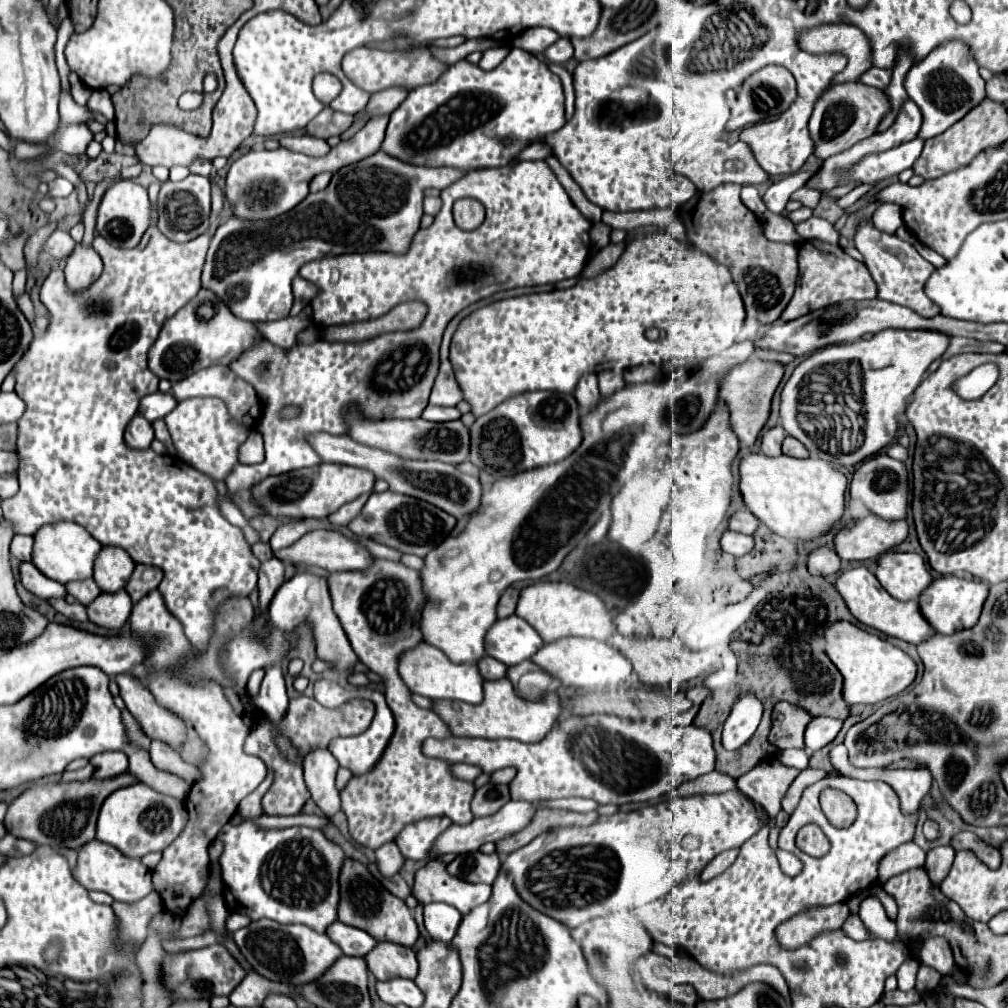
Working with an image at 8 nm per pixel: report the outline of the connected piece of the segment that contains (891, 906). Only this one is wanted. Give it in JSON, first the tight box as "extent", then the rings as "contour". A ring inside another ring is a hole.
{"extent":[870,887,898,921],"contour":[[[872,887],[870,889],[870,893],[874,893],[874,895],[878,895],[880,897],[880,901],[882,901],[882,905],[884,905],[884,909],[886,909],[886,915],[894,921],[894,913],[898,913],[898,907],[896,907],[896,901],[882,889],[882,887]]]}

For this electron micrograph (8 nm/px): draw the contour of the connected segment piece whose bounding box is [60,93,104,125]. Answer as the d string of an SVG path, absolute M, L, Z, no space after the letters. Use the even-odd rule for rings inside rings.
M62 93L60 97L60 123L62 125L70 125L70 123L88 123L90 119L94 121L104 121L102 115L90 111L88 107L80 107L72 95Z

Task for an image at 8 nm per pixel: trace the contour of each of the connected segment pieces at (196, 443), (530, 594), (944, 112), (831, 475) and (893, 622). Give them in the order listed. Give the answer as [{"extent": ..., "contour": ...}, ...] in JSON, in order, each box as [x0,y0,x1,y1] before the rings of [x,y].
[{"extent":[164,397,252,481],"contour":[[[214,397],[184,399],[178,403],[178,407],[172,413],[164,417],[164,421],[172,435],[174,447],[178,449],[178,457],[188,465],[192,465],[194,469],[218,481],[222,481],[224,475],[228,475],[232,467],[238,463],[238,447],[252,433],[250,427],[230,417],[226,403],[222,399],[214,399]]]},{"extent":[516,581,612,643],"contour":[[[538,581],[520,591],[520,599],[516,605],[516,615],[534,625],[544,643],[552,643],[560,637],[592,637],[606,641],[612,631],[612,615],[602,603],[602,599],[590,591],[578,589],[564,581]]]},{"extent":[904,41,986,139],"contour":[[[944,41],[922,61],[914,63],[904,79],[904,89],[922,113],[922,125],[918,131],[920,139],[944,133],[986,97],[984,79],[980,77],[976,59],[964,41]]]},{"extent":[740,453,846,541],"contour":[[[748,453],[740,461],[740,495],[744,507],[776,535],[786,539],[812,541],[830,531],[842,517],[846,477],[822,459],[794,459],[788,455],[766,457]]]},{"extent":[834,565,934,645],"contour":[[[864,565],[842,571],[838,575],[838,579],[834,581],[834,589],[840,593],[846,607],[850,609],[850,613],[866,627],[874,627],[886,635],[904,639],[914,645],[918,641],[924,641],[924,637],[934,635],[934,629],[928,625],[928,621],[924,617],[920,617],[922,613],[918,609],[918,603],[916,601],[898,601],[898,599],[890,597],[890,593],[886,593],[878,585],[878,579],[874,577],[874,573],[868,571]]]}]

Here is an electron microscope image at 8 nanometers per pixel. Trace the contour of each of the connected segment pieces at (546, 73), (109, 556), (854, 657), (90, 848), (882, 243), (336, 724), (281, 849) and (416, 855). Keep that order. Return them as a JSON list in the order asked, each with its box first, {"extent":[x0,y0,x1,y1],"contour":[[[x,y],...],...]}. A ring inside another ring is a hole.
[{"extent":[382,49,564,171],"contour":[[[512,49],[510,55],[492,71],[484,71],[478,65],[462,59],[450,65],[450,69],[436,83],[410,91],[404,103],[390,115],[382,151],[412,165],[454,167],[462,171],[502,167],[508,165],[526,143],[558,131],[564,125],[564,119],[564,93],[560,79],[550,73],[548,65],[536,55],[522,49]]]},{"extent":[94,547,134,593],"contour":[[[102,547],[94,561],[94,581],[104,593],[116,593],[124,589],[130,573],[134,571],[134,561],[120,547]]]},{"extent":[824,621,916,705],"contour":[[[836,621],[824,629],[826,655],[844,677],[842,697],[848,705],[854,703],[880,703],[888,697],[902,693],[916,679],[916,663],[892,643],[872,635],[848,621]]]},{"extent":[72,841,152,903],"contour":[[[88,841],[78,849],[78,861],[76,867],[72,869],[74,879],[94,891],[104,891],[114,901],[124,901],[124,903],[136,903],[142,897],[146,897],[152,889],[152,871],[140,865],[140,859],[130,859],[124,857],[116,847],[110,847],[108,843],[102,841]]]},{"extent":[854,217,938,317],"contour":[[[862,217],[862,219],[856,221],[854,245],[864,255],[866,267],[868,267],[868,271],[870,271],[876,287],[878,287],[878,295],[882,299],[906,305],[906,307],[914,309],[918,315],[922,315],[922,317],[938,315],[938,307],[924,293],[924,283],[928,281],[928,277],[934,271],[934,267],[926,259],[920,257],[920,253],[914,249],[912,243],[902,241],[896,235],[878,231],[870,223],[870,219]]]},{"extent":[280,695,374,755],"contour":[[[302,695],[302,697],[290,701],[288,713],[280,723],[280,731],[284,731],[304,755],[306,751],[312,751],[316,747],[326,747],[338,735],[358,735],[360,731],[366,731],[368,725],[372,723],[372,717],[374,717],[374,703],[372,701],[352,699],[338,709],[326,709],[316,699]]]},{"extent":[218,821,346,933],"contour":[[[244,821],[238,827],[226,823],[218,837],[224,841],[220,867],[224,901],[230,913],[244,913],[252,921],[266,917],[286,925],[300,923],[316,933],[324,933],[336,921],[338,877],[346,857],[322,831],[310,827],[262,829],[252,821]]]},{"extent":[396,819,450,859],"contour":[[[422,819],[404,827],[404,831],[396,837],[396,845],[406,859],[428,859],[428,851],[432,849],[432,841],[450,827],[450,819]]]}]

